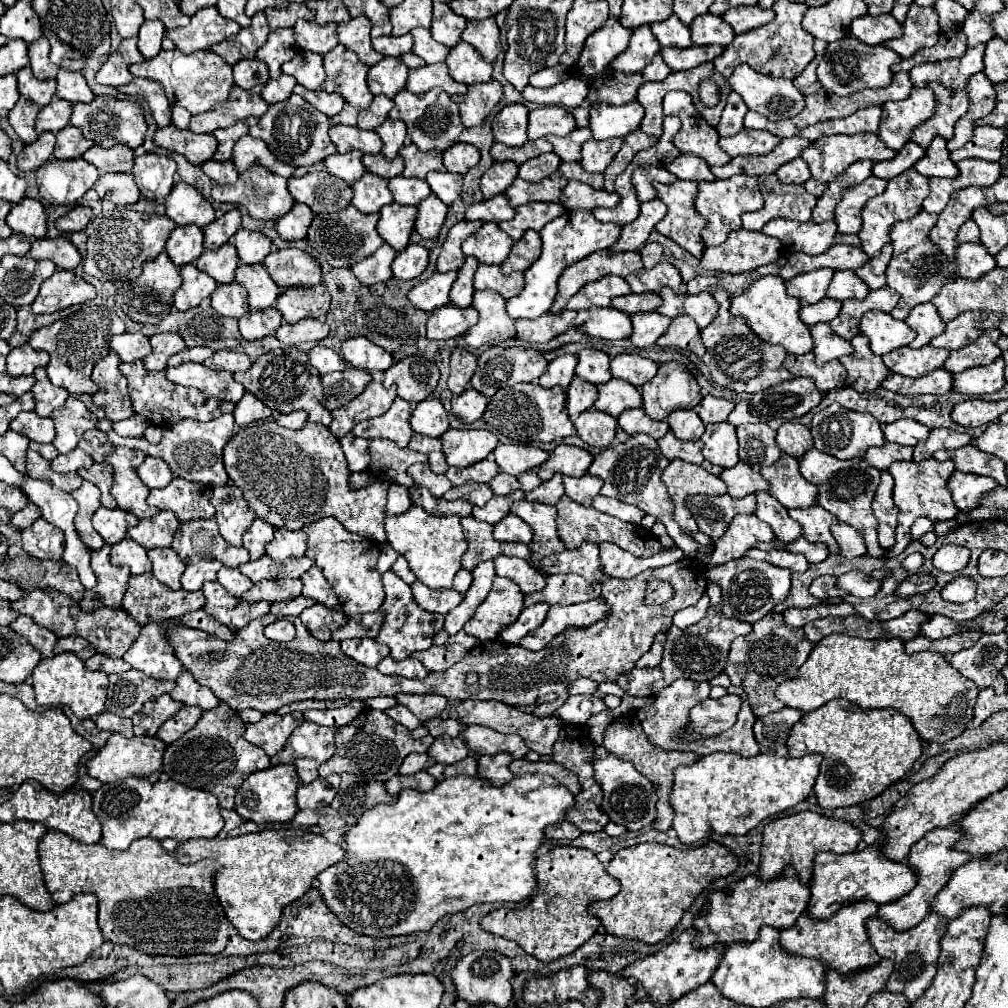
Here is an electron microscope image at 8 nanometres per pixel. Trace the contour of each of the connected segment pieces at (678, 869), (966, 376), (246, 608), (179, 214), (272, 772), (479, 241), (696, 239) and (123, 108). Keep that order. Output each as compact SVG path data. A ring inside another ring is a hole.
M707 842L691 850L677 850L661 844L623 848L607 866L609 876L621 882L621 892L611 900L591 902L589 912L601 920L607 934L655 944L675 928L683 912L693 904L693 898L699 896L711 880L729 876L735 872L737 864L737 856L717 842Z
M997 358L989 366L975 366L953 376L953 390L969 396L993 394L1005 386L1003 358Z
M205 582L201 590L207 598L205 612L211 614L221 624L225 624L231 632L241 630L243 626L247 626L247 622L261 618L269 612L267 602L247 604L247 602L227 594L227 590L219 582Z
M185 182L173 186L169 196L165 198L165 210L177 226L195 224L199 228L205 228L215 220L215 210L211 202L207 202L195 186Z
M275 766L267 768L259 774L251 774L237 790L235 796L235 810L241 818L257 822L257 824L269 824L269 822L289 822L297 814L297 802L295 792L299 788L299 776L295 766Z
M495 222L483 224L475 234L463 242L463 254L475 256L483 264L503 264L511 252L513 240L499 230Z
M675 180L673 184L655 184L655 190L659 200L667 206L665 218L655 226L657 232L677 242L689 254L699 256L703 252L703 218L699 218L697 210L693 208L697 182Z
M97 96L89 104L75 104L73 114L71 114L71 126L77 126L91 138L95 144L109 148L119 144L127 144L129 148L137 148L143 144L143 136L147 130L145 118L143 118L143 108L139 102L133 100L117 100L113 96Z

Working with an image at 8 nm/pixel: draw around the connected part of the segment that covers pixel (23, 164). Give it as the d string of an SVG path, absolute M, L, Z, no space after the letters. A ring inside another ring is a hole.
M53 132L39 134L39 138L33 144L25 144L23 150L19 152L19 156L17 156L19 170L23 170L23 172L37 170L43 162L47 162L51 158L53 146L55 146L55 134Z

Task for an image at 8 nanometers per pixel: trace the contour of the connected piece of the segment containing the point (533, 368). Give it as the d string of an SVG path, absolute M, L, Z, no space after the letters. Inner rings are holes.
M491 346L479 356L471 386L491 398L499 388L537 380L545 368L547 360L537 350Z

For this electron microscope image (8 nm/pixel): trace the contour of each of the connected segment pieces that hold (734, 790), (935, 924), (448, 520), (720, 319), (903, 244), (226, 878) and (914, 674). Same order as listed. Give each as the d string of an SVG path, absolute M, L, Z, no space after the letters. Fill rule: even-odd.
M711 754L691 766L679 766L669 794L669 804L675 812L673 830L679 842L693 844L711 834L743 836L761 820L793 808L813 790L821 760L821 754L807 754L803 758L777 754L757 754L753 758Z
M927 914L917 926L905 930L905 932L895 932L891 930L891 926L887 926L885 922L881 922L879 918L871 916L865 924L867 928L867 936L873 944L873 948L877 950L877 954L881 958L889 958L893 962L893 974L889 976L885 990L889 992L899 992L905 994L905 998L909 1002L913 1002L915 998L921 998L923 992L927 990L927 986L931 984L935 972L937 972L937 958L939 958L939 942L943 938L943 930L947 930L947 918L939 916L939 914Z
M411 506L405 514L387 516L385 532L389 544L407 558L413 574L425 586L437 590L447 590L453 586L453 578L461 570L461 556L467 552L459 516L435 516L419 506Z
M717 288L713 296L721 304L717 318L705 330L701 330L701 338L707 348L703 362L707 364L713 380L719 386L725 386L737 394L741 392L753 394L753 392L777 386L779 382L791 380L793 374L783 368L783 360L787 352L781 346L769 346L769 344L763 344L759 338L755 338L755 334L751 334L751 328L743 322L743 318L731 318L729 294L723 288Z
M921 210L911 220L895 222L895 226L891 228L893 256L887 266L885 278L887 278L887 286L901 294L899 304L891 310L891 316L897 320L905 320L907 314L917 304L931 300L941 290L943 284L955 280L955 258L943 256L939 250L935 250L935 246L929 240L929 230L931 230L935 218L937 218L935 214L927 214Z
M261 830L225 840L195 838L179 844L173 852L181 864L203 858L213 858L219 862L219 874L213 878L215 892L227 920L245 940L265 938L279 924L283 906L299 900L311 888L315 876L339 862L343 854L345 850L339 844L331 844L321 834L305 830Z
M833 634L823 638L821 642L815 644L813 652L809 654L807 662L799 668L793 680L785 680L779 684L775 690L775 696L789 708L797 708L801 712L811 712L827 700L835 698L845 698L861 708L893 708L897 712L903 712L919 732L919 736L927 742L935 744L945 744L951 738L957 738L965 726L973 718L973 706L979 694L979 688L975 682L959 674L949 662L939 654L939 652L919 652L913 656L905 654L903 642L899 638L893 640L863 640L863 638L853 638L845 634Z

